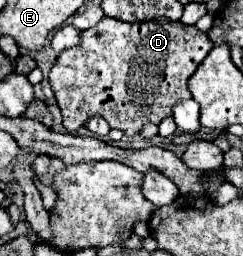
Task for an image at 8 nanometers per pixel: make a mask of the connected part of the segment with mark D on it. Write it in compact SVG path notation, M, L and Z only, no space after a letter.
M102 18L96 28L80 32L80 44L64 50L56 64L50 70L50 86L54 90L56 102L64 116L64 128L70 134L76 134L80 126L86 124L90 116L104 116L110 128L118 128L128 136L138 134L146 122L160 124L166 116L172 114L172 104L178 100L190 98L188 78L196 72L198 64L212 50L212 40L206 32L200 32L196 26L170 20L152 20L128 24L116 18Z

